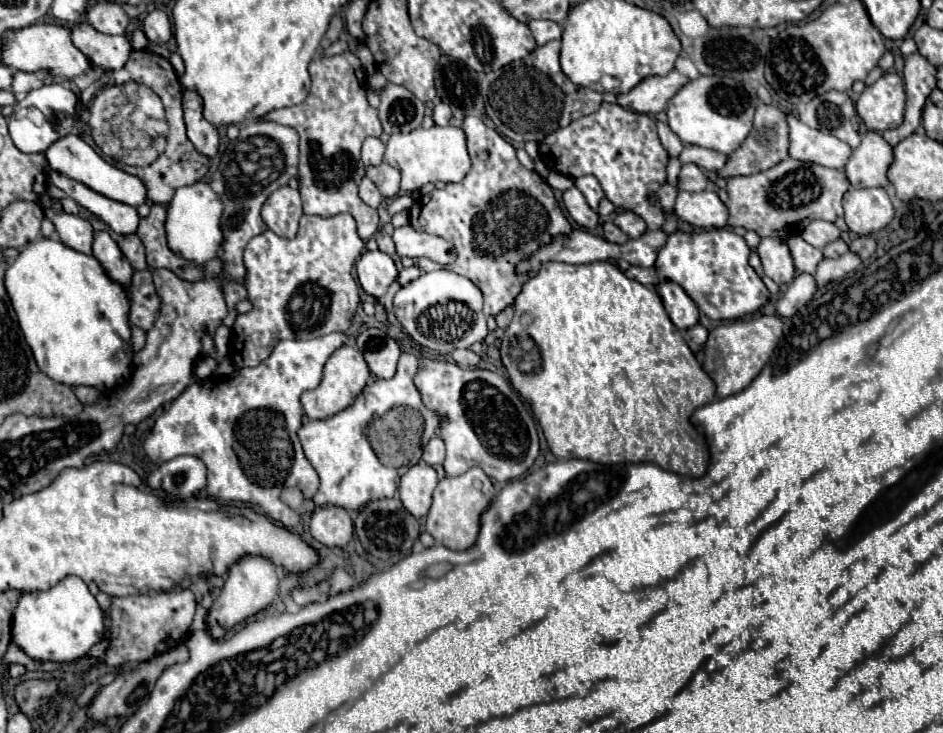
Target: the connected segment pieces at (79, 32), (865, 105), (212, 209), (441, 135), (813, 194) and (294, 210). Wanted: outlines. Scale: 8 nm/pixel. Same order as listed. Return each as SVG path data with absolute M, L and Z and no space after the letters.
M87 23L73 27L73 43L83 55L89 57L93 69L117 71L125 65L131 53L131 43L127 37L97 33Z
M885 73L859 95L855 107L867 129L879 133L895 129L903 123L905 87L895 73Z
M199 181L195 185L177 189L171 203L167 205L165 233L169 249L179 257L195 263L197 267L205 267L211 259L217 257L217 251L223 243L223 231L219 225L221 215L223 215L223 201L207 183Z
M433 125L431 129L419 127L411 133L391 135L387 141L383 161L401 173L401 191L417 191L425 183L437 183L437 181L457 183L469 173L471 167L465 147L465 135L461 127L453 127L453 125L445 125L445 127Z
M785 159L775 167L749 175L727 179L727 209L729 227L745 227L755 231L759 237L791 237L799 235L801 229L813 219L835 221L843 215L841 199L849 189L849 181L843 171L821 167L815 163Z
M289 185L273 191L261 209L261 217L263 217L265 225L273 233L277 233L279 237L285 237L285 239L295 237L301 215L303 215L301 195L299 195L299 191L291 189Z

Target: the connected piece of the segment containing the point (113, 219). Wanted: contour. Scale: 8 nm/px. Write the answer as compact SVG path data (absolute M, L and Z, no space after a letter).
M51 171L49 179L55 187L59 187L67 195L71 195L79 205L87 207L93 215L101 217L111 227L111 231L115 231L117 235L129 235L129 233L137 231L139 215L137 215L135 207L113 201L113 199L89 189L87 185L73 181L73 179L57 173L57 171Z

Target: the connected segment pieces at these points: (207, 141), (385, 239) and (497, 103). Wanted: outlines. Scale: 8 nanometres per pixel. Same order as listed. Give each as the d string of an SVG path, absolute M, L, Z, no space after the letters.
M185 89L183 91L183 109L185 109L185 125L187 125L189 141L201 155L213 159L219 147L219 133L215 125L205 121L201 113L201 97Z
M377 231L375 233L375 239L377 239L377 245L379 245L379 249L383 253L387 253L387 255L393 255L395 253L395 245L393 245L391 235L387 235L385 231Z
M549 41L537 47L525 59L513 61L499 71L485 75L481 83L481 95L485 99L487 117L495 123L497 131L515 143L541 141L545 135L569 125L571 121L593 113L601 105L603 97L597 91L575 85L559 65L561 41Z

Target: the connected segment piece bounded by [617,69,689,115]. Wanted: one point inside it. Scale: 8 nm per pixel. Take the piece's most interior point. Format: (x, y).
(651, 95)

